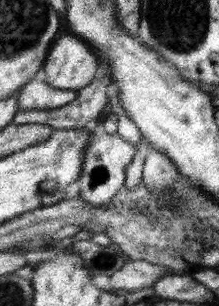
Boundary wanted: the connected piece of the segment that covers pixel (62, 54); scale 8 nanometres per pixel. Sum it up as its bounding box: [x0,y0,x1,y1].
[42,33,102,90]

